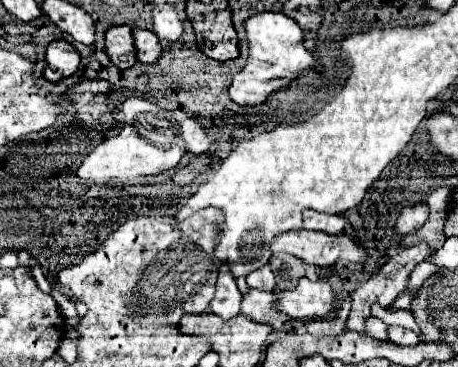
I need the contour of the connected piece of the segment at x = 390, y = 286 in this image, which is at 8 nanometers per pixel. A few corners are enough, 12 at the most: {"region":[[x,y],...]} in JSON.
{"region":[[410,246],[352,294],[346,328],[366,334],[372,306],[390,306],[416,264],[434,254]]}

